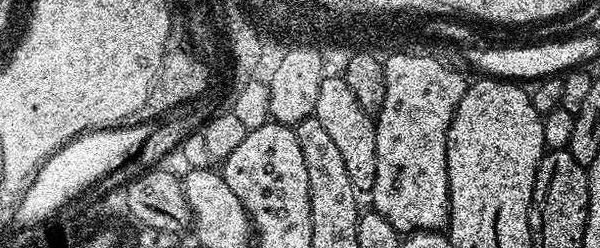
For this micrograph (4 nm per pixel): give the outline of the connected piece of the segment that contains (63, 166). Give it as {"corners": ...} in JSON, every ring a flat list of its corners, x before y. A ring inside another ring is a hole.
{"corners":[[148,121,133,126,111,127,93,133,85,133,71,140,65,152,61,152,55,160,51,160,49,166,43,170,39,182,33,186,33,190,29,192,29,196,23,202,23,206,19,210,19,218,23,222,33,222,33,220,39,220,45,214,49,214,55,206,59,206,65,198,69,198,73,192,77,192,81,186,85,186,97,174,101,174,107,168,113,168,117,162,134,155,155,127,156,125,152,121]]}

